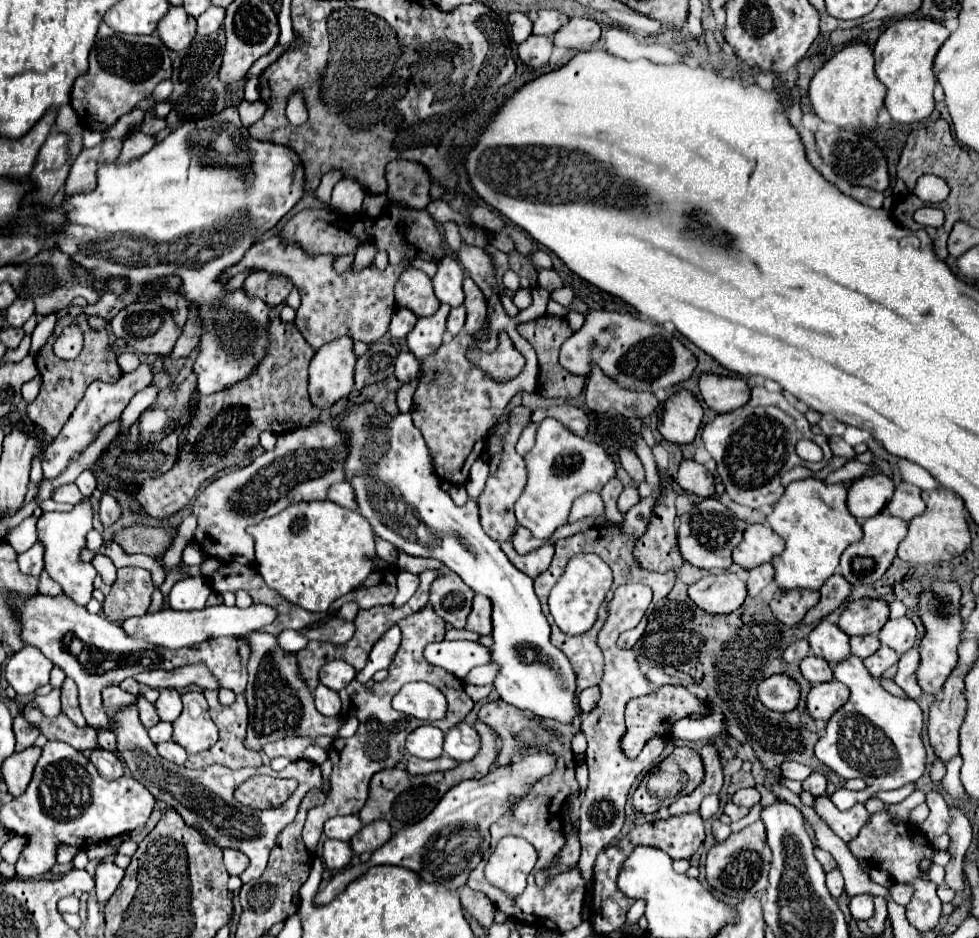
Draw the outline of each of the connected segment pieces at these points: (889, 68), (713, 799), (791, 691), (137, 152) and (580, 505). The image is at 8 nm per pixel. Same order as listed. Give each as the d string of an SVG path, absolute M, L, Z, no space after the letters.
M898 19L894 21L876 41L874 57L876 57L876 77L886 85L886 109L892 119L898 123L916 123L926 119L934 109L932 91L936 85L936 77L932 71L932 61L946 41L950 31L944 23L934 19Z
M708 795L708 797L702 801L702 807L700 807L702 819L714 819L714 817L716 817L716 811L718 811L718 805L720 805L718 795Z
M784 673L770 675L770 677L760 681L758 699L768 709L786 713L786 711L792 711L798 705L798 701L800 701L800 685L792 677L784 675Z
M138 131L136 135L126 137L126 141L124 141L124 149L122 149L118 161L132 161L132 157L140 157L140 155L148 153L154 145L156 145L154 135L146 135L146 133Z
M586 493L584 497L578 497L572 505L570 513L570 523L584 519L584 517L594 517L596 525L604 525L608 519L604 515L604 501L600 493Z

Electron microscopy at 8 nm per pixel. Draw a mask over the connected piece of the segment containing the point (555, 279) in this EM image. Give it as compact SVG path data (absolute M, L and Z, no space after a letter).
M542 269L542 271L538 271L538 285L544 287L548 293L564 287L562 279L558 277L558 273L554 269Z

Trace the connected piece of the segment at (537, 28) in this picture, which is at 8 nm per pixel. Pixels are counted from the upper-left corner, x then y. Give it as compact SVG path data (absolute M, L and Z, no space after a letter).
M542 9L538 11L538 19L534 21L534 35L548 35L552 37L562 25L568 23L568 15L554 11L554 9Z

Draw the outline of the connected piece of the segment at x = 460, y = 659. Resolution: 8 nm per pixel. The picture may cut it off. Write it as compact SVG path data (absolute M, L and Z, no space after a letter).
M440 641L424 649L428 663L446 669L448 673L464 679L466 673L476 665L488 663L488 649L474 641Z

